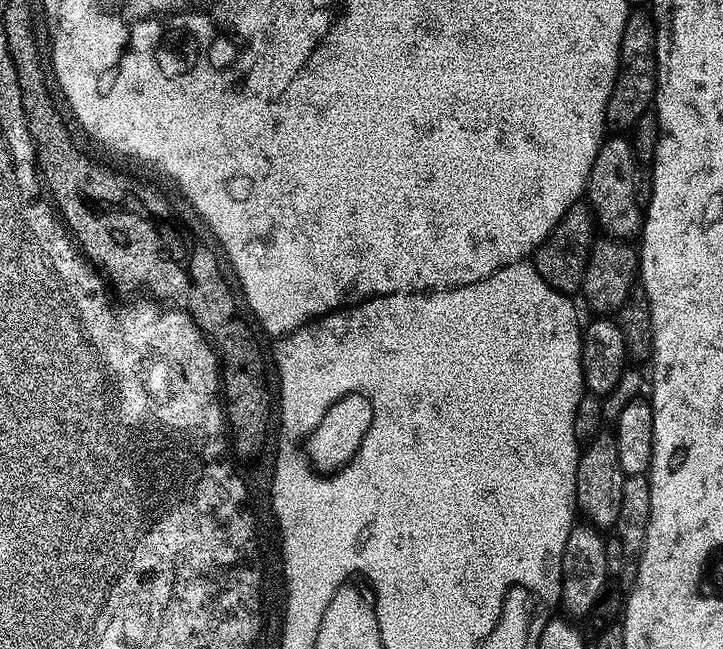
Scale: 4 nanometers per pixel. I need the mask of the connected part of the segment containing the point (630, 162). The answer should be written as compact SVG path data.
M608 140L602 144L602 150L596 156L596 164L590 166L588 186L586 189L586 204L590 209L595 223L605 228L612 238L635 237L642 228L642 204L636 201L636 184L632 179L636 176L636 160L632 157L632 144L628 140Z

